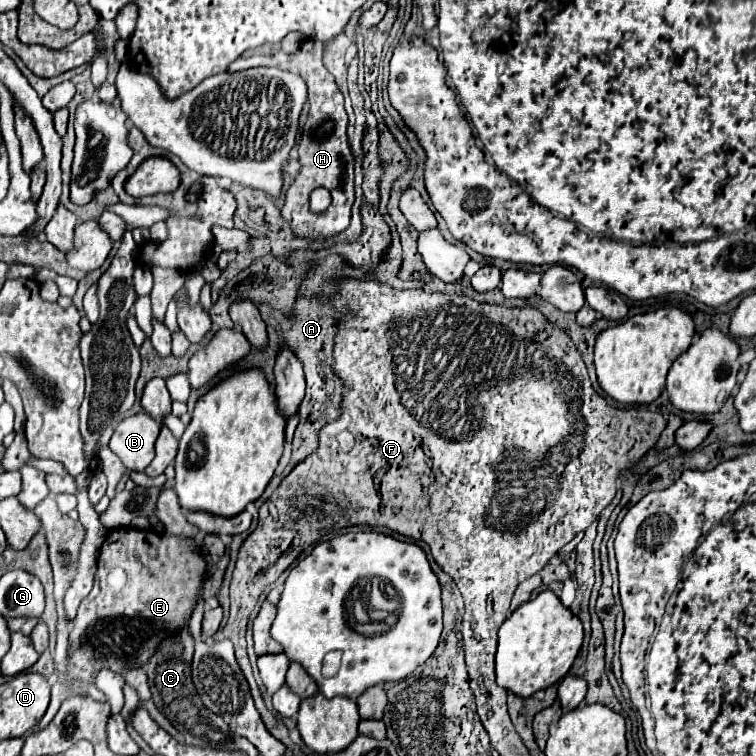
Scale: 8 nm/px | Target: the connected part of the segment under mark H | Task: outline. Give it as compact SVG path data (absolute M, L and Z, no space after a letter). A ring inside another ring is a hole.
M307 38L295 53L275 53L275 67L297 73L307 83L307 101L309 113L303 125L303 137L299 141L299 163L301 169L285 193L285 205L281 207L281 215L289 221L291 229L301 237L323 239L333 237L347 229L353 205L353 155L347 143L347 113L343 109L343 95L335 85L333 75L323 67L323 43ZM315 73L315 75L313 75ZM325 187L331 193L331 205L323 213L311 213L309 209L309 195L313 189Z

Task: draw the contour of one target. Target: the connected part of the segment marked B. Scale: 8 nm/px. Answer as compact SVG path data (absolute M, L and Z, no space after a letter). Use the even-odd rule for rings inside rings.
M141 411L115 427L109 447L129 471L143 471L155 457L155 439L159 431L161 423Z

